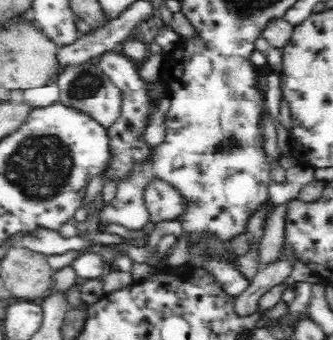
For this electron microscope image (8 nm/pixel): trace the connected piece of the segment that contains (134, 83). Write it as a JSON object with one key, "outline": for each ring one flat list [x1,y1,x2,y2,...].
{"outline":[[119,51,105,52,99,56,100,62,98,67,109,77,109,80,121,91,122,105,116,122,110,126,108,135,110,136,110,152,111,157,107,164,108,178,118,180,117,183,129,180,132,177,133,170,138,165,149,165,150,161,156,158,157,148,150,148,144,142,146,128,150,125,152,117,158,108,159,102,153,98,153,85,146,84,140,78,140,70,138,64,132,59,122,55]]}

